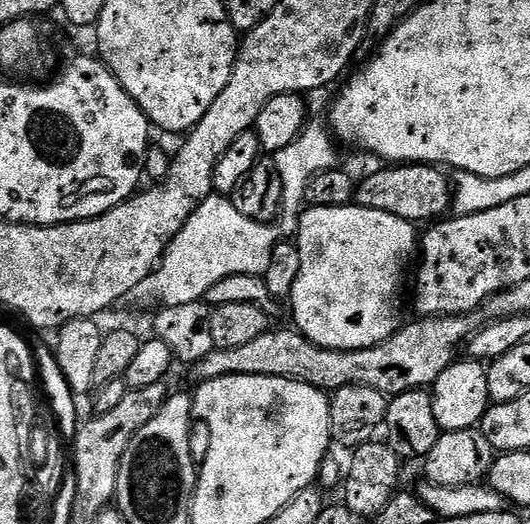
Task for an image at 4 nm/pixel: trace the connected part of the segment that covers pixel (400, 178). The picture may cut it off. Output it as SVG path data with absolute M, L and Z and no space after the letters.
M390 164L385 168L387 170L378 170L355 185L354 202L357 205L388 212L415 224L433 223L451 209L452 182L450 178L446 179L445 169L433 164Z

